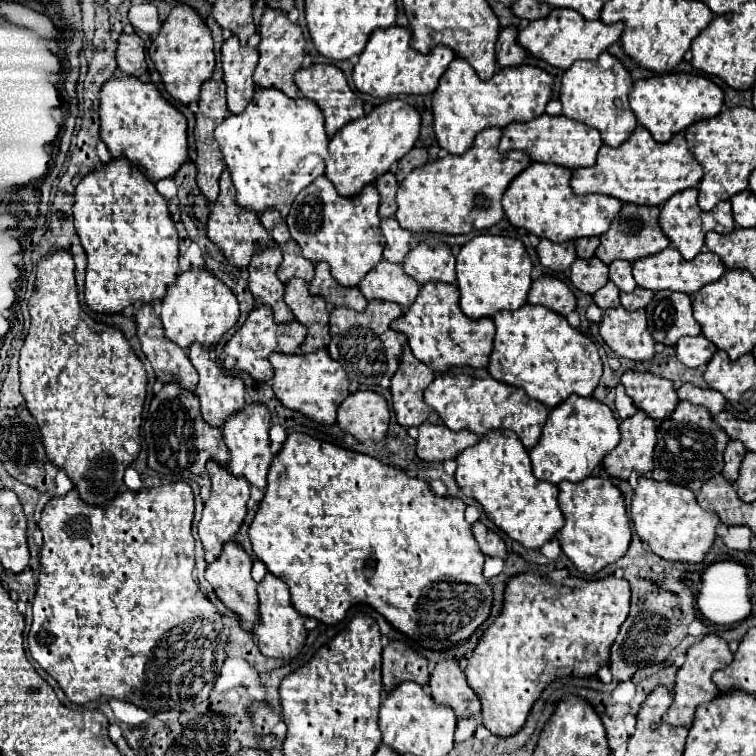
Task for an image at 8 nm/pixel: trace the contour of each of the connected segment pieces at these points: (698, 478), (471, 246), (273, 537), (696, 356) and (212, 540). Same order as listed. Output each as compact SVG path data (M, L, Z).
M680 401L676 411L670 415L670 419L664 419L658 427L658 443L654 453L654 471L652 479L656 481L670 481L672 485L688 487L694 493L700 491L702 483L716 477L716 473L724 467L724 445L730 441L728 435L716 427L712 421L712 415L698 405L692 405L688 401Z
M476 235L456 255L456 277L460 289L460 309L470 319L492 317L508 309L516 311L526 303L532 279L532 261L522 241L500 235Z
M292 433L288 435L282 451L274 457L268 473L268 487L264 491L264 499L256 511L256 517L250 525L250 543L254 555L266 565L266 569L282 579L290 589L290 601L294 609L302 617L312 617L316 621L322 621L326 625L338 625L344 619L344 611L348 611L352 605L368 605L374 611L378 611L396 631L404 633L408 639L418 643L422 649L432 651L448 651L458 647L462 641L468 641L474 631L490 617L492 609L492 587L482 577L482 565L484 565L484 553L480 553L480 547L476 545L476 539L472 535L470 525L464 521L464 509L466 505L460 499L452 497L438 497L430 491L428 483L420 479L408 477L404 471L396 471L390 465L362 455L354 451L340 449L332 443L324 443L318 439L312 439L304 433Z
M696 335L696 337L682 337L676 343L676 355L678 361L684 363L690 369L698 369L704 367L710 357L714 355L716 347L712 345L712 341L708 341L704 335Z
M208 461L206 471L212 481L212 491L210 491L210 499L204 503L202 519L198 525L198 535L200 535L204 551L212 557L218 557L222 553L222 547L228 541L234 541L234 535L238 533L240 525L244 523L246 501L250 497L250 485L244 477L234 477L226 467L218 465L216 461Z

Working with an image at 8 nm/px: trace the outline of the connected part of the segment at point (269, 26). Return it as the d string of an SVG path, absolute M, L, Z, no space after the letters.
M268 9L260 19L260 45L258 45L260 61L254 71L256 87L264 87L264 89L274 87L274 89L280 89L282 93L286 93L290 99L298 99L300 91L296 89L292 77L300 69L300 63L306 55L304 45L306 45L306 41L302 37L302 29L298 25L290 23L290 19L282 11Z

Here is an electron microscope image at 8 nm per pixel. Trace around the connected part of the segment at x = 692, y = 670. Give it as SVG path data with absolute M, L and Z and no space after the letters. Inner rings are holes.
M706 635L700 643L692 645L686 653L686 663L678 669L676 675L676 685L674 685L674 701L670 705L670 709L664 713L662 721L668 725L682 725L682 727L690 727L694 721L694 711L700 703L708 703L718 695L716 685L712 683L712 673L718 669L724 669L728 663L732 661L732 653L728 651L728 643L724 639L720 639L718 635Z

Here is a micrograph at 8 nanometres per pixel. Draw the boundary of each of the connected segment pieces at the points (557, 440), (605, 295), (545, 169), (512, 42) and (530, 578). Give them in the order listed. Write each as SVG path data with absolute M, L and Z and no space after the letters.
M572 395L568 401L550 411L538 445L530 451L534 477L558 485L560 481L578 483L618 445L620 429L614 413L592 397Z
M608 281L596 295L594 295L594 303L604 311L610 307L618 307L620 305L620 291L616 289L616 285L612 281Z
M532 163L528 169L512 179L502 197L502 207L510 225L526 229L540 239L564 243L580 237L602 235L610 227L622 203L616 197L608 195L574 195L574 191L570 189L570 169Z
M506 27L500 31L500 37L496 41L496 63L502 69L524 63L526 51L520 49L520 45L516 43L516 33L516 27Z
M522 573L508 581L504 609L498 619L484 631L466 667L468 685L476 691L482 703L482 723L492 735L516 735L524 727L532 705L556 677L594 677L598 669L610 661L610 647L620 631L622 621L628 617L630 585L626 579L616 579L614 575L596 581L572 581L572 585L566 585L566 581L550 585L548 577L534 573Z

